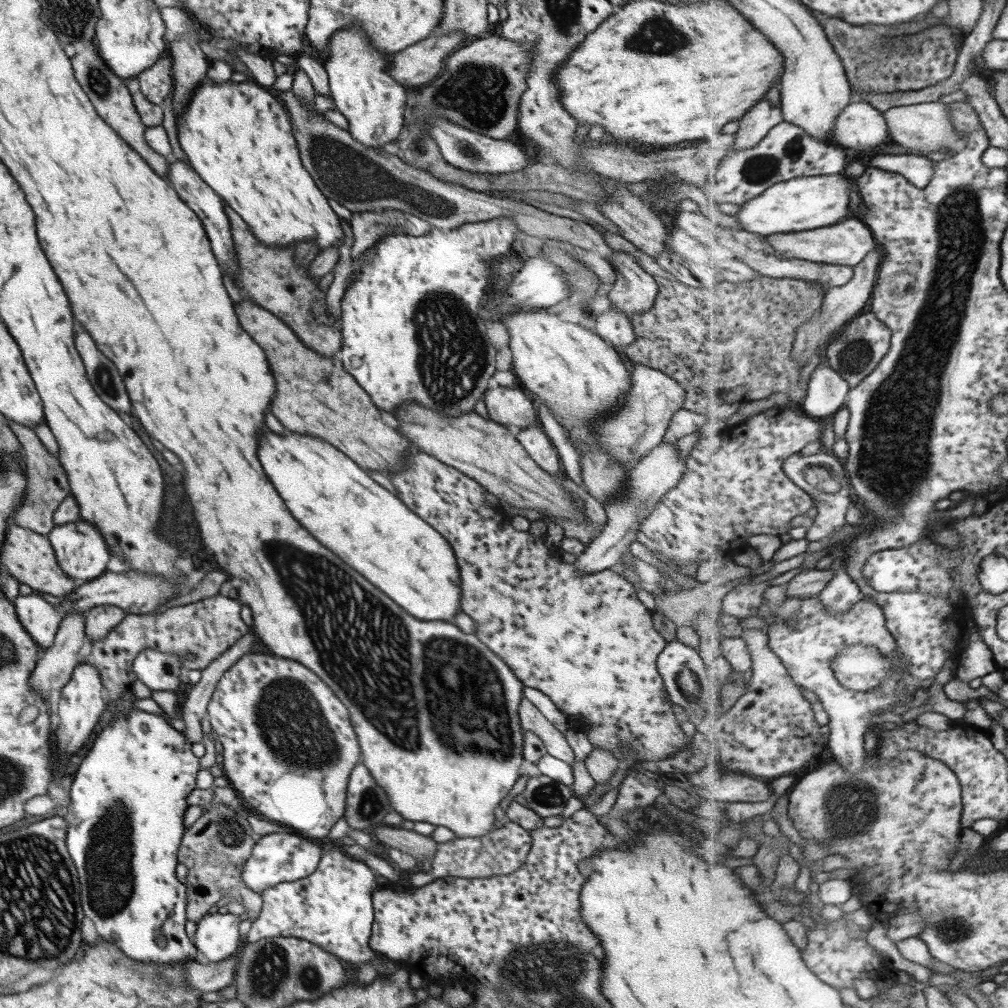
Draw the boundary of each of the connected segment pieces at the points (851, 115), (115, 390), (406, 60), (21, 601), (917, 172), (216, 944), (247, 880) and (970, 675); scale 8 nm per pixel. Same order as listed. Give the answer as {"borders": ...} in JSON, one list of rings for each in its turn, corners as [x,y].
{"borders":[[[[852,102],[842,110],[831,140],[838,146],[859,151],[893,142],[883,112],[867,102]]],[[[84,330],[74,333],[74,347],[82,360],[87,380],[93,392],[113,410],[129,412],[127,392],[115,366],[95,350],[95,343]]],[[[461,30],[434,33],[393,53],[387,72],[403,88],[425,84],[437,76],[445,56],[466,42],[467,38]]],[[[31,591],[30,594],[21,595],[20,593],[12,600],[16,617],[27,631],[27,634],[35,641],[36,647],[42,651],[47,648],[55,638],[55,633],[59,628],[62,615],[56,607],[46,602],[36,591]]],[[[910,154],[903,155],[875,155],[870,158],[867,167],[875,167],[880,170],[893,170],[899,172],[916,186],[928,186],[935,174],[934,164],[929,158]]],[[[205,913],[195,924],[195,948],[200,961],[214,963],[237,952],[242,945],[238,933],[240,915]]],[[[284,832],[264,834],[255,841],[249,858],[245,861],[240,874],[240,885],[261,894],[267,887],[278,882],[291,882],[305,878],[317,866],[321,851],[309,838]]],[[[976,629],[971,636],[969,644],[959,657],[958,665],[954,677],[965,683],[982,678],[985,674],[991,674],[998,671],[994,652],[985,642],[980,633],[981,629]]]]}

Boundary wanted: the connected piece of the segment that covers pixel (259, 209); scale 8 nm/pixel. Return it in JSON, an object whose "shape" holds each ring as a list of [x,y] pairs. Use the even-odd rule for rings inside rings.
{"shape":[[[206,76],[192,90],[187,105],[176,118],[177,140],[195,174],[217,193],[217,196],[237,212],[255,238],[275,247],[291,247],[309,238],[319,250],[337,248],[345,238],[340,219],[315,187],[311,176],[301,164],[297,145],[291,133],[290,119],[281,101],[255,82],[225,81],[214,83]]]}

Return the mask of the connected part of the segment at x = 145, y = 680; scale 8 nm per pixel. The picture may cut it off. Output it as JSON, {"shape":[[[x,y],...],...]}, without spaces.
{"shape":[[[145,648],[133,660],[131,671],[138,682],[151,690],[173,691],[179,686],[181,664],[177,655]]]}

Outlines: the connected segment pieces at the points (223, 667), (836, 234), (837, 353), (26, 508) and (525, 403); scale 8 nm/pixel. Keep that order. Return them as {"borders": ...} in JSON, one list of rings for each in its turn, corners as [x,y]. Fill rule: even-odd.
{"borders":[[[[248,630],[243,636],[240,636],[226,652],[223,652],[217,659],[211,661],[210,665],[200,671],[201,679],[189,688],[185,694],[185,701],[180,704],[178,718],[185,724],[183,733],[187,740],[200,742],[201,719],[205,716],[205,709],[209,702],[211,693],[215,684],[219,681],[222,674],[229,669],[239,658],[252,651],[251,646],[257,642],[257,638],[251,630]]],[[[856,216],[853,220],[838,222],[837,225],[822,227],[821,229],[806,230],[799,233],[780,233],[767,237],[767,242],[773,246],[775,252],[785,258],[800,258],[811,262],[825,262],[841,266],[857,266],[873,249],[879,247],[872,235],[869,225]]],[[[873,312],[860,314],[827,345],[823,359],[833,370],[848,380],[852,389],[878,368],[883,357],[890,352],[892,337],[893,331]]],[[[13,421],[8,422],[11,432],[17,437],[23,462],[26,466],[26,489],[24,501],[20,507],[12,514],[12,522],[24,529],[32,530],[37,534],[46,535],[54,525],[52,518],[56,506],[67,496],[70,488],[66,474],[59,464],[57,456],[50,454],[33,431],[26,426],[18,425]]],[[[498,386],[487,389],[482,396],[488,417],[500,425],[511,424],[518,428],[538,424],[536,405],[528,395],[517,389]]]]}

